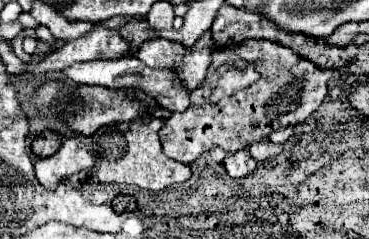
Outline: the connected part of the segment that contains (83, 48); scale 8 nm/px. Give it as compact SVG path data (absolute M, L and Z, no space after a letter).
M95 24L91 32L85 36L79 36L75 40L65 42L61 48L45 56L43 62L35 64L33 72L63 72L65 68L79 64L79 62L91 62L91 60L111 60L111 58L123 58L129 56L131 42L125 38L119 40L119 28L115 30L101 30L101 24Z

